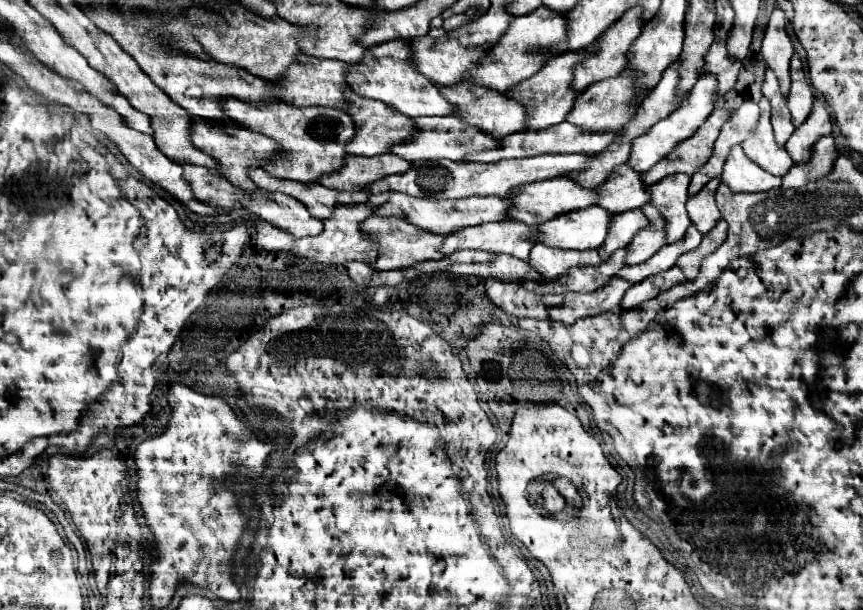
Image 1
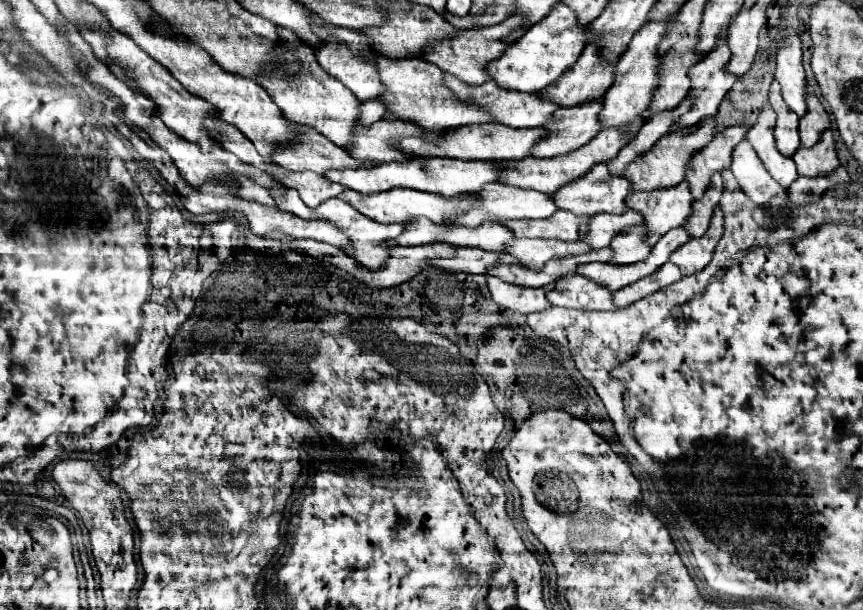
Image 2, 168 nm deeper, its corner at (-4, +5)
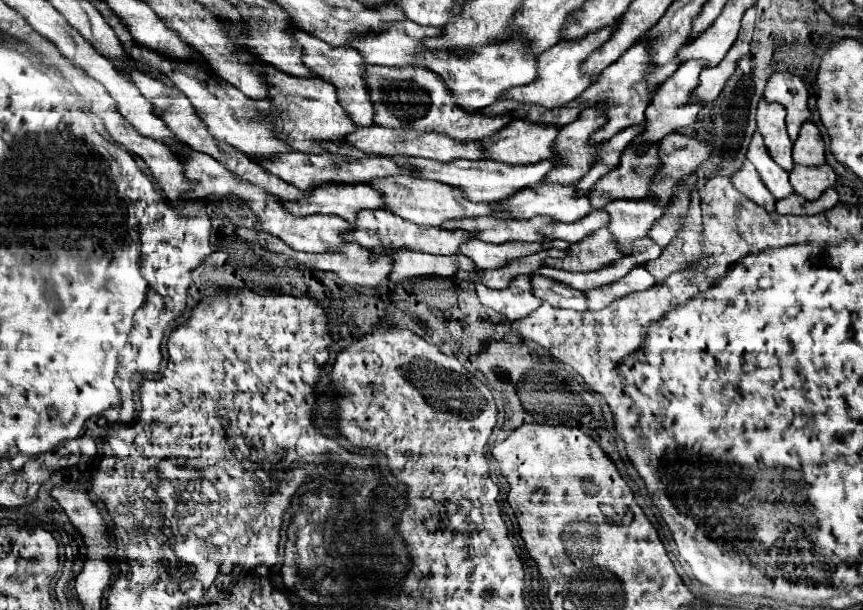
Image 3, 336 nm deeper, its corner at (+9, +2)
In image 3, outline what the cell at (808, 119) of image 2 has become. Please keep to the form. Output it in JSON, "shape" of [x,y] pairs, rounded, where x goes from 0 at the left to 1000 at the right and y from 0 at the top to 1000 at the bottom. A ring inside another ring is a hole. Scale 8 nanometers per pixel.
{"shape":[[[940,198],[928,208],[926,228],[919,234],[919,264],[933,274],[949,274],[956,267],[954,225]]]}

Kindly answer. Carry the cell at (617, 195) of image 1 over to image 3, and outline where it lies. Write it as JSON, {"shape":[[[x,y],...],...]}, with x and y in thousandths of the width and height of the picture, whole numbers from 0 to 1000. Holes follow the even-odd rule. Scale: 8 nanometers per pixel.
{"shape":[[[622,300],[620,307],[608,307],[606,313],[601,313],[601,320],[594,320],[592,326],[583,326],[578,333],[583,333],[583,339],[592,339],[599,359],[632,352],[641,362],[652,366],[664,366],[687,346],[680,320],[666,320],[666,303],[641,300]]]}

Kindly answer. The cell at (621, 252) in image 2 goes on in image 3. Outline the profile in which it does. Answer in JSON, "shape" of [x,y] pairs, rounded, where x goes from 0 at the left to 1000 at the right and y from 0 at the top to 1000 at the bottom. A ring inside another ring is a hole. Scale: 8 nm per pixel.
{"shape":[[[699,372],[689,379],[689,385],[680,385],[676,398],[659,402],[657,421],[634,425],[632,431],[657,444],[692,444],[720,421],[722,415],[715,408],[710,385],[703,379],[703,372]]]}

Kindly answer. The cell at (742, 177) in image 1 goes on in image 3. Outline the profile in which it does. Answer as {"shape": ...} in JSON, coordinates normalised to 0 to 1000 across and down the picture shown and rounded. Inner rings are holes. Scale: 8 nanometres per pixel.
{"shape":[[[863,264],[861,274],[847,290],[847,300],[852,303],[852,310],[854,310],[856,316],[861,316],[863,323],[868,323],[873,333],[886,339],[891,349],[898,346],[900,326],[898,326],[898,323],[891,316],[891,310],[884,303],[877,277],[875,277],[868,264]]]}

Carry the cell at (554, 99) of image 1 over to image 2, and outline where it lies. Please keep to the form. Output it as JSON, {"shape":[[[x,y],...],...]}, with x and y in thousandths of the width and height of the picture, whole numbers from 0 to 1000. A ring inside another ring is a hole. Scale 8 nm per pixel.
{"shape":[[[517,121],[514,138],[519,138],[519,144],[526,148],[533,157],[533,164],[545,164],[554,174],[565,177],[575,200],[593,207],[593,210],[623,210],[623,207],[630,207],[630,203],[635,203],[635,197],[640,197],[642,184],[649,177],[649,174],[644,174],[644,167],[640,167],[640,164],[626,157],[626,154],[577,144],[577,138],[572,131],[565,131],[563,138],[556,138],[556,141],[542,141],[542,138],[528,131],[526,125]]]}

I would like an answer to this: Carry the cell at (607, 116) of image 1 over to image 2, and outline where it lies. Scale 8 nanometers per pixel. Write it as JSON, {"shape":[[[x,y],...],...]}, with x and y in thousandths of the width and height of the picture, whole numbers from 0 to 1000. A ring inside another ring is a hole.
{"shape":[[[684,164],[642,184],[640,197],[630,207],[640,220],[616,243],[616,256],[640,259],[679,239],[700,207],[698,197],[693,193],[695,180],[698,164]]]}

